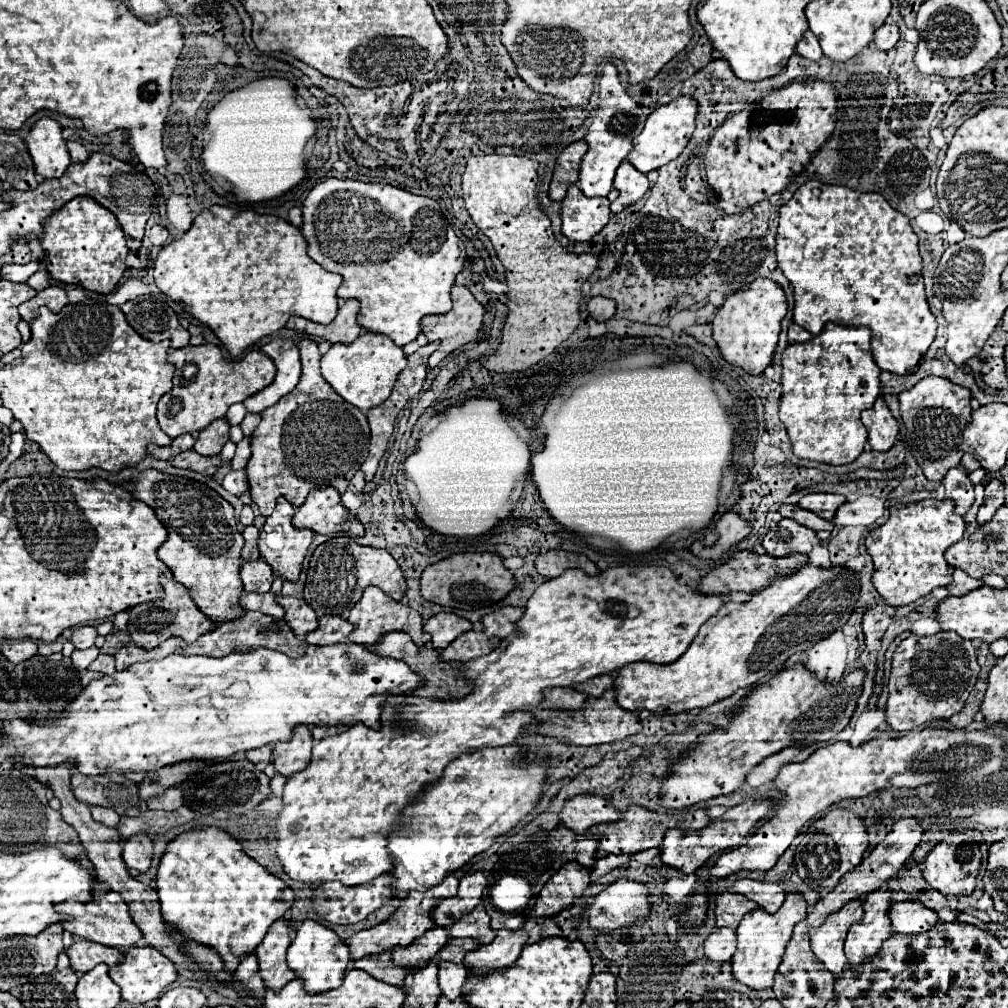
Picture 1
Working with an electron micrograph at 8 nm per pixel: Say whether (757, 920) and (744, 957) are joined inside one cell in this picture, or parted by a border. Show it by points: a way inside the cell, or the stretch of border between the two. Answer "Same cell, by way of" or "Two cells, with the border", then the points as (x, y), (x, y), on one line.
Same cell, by way of (749, 931)

